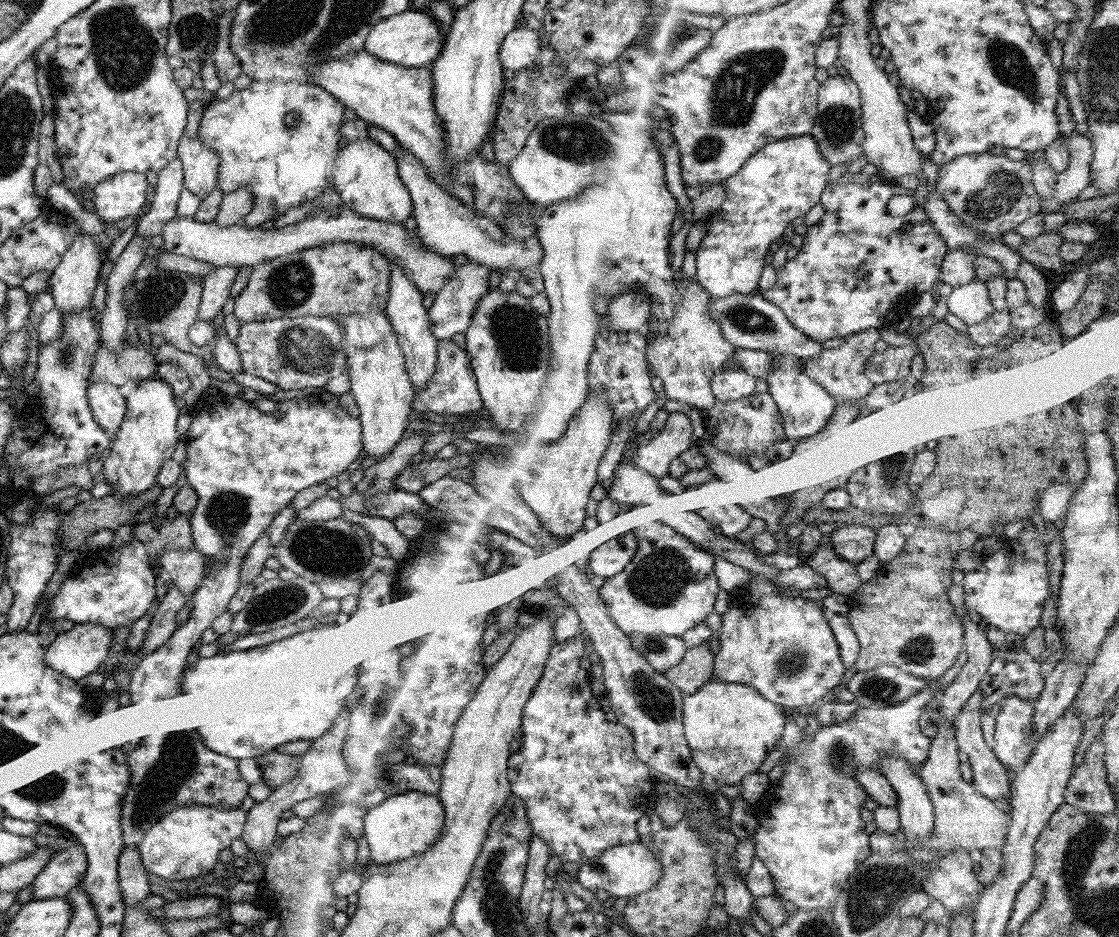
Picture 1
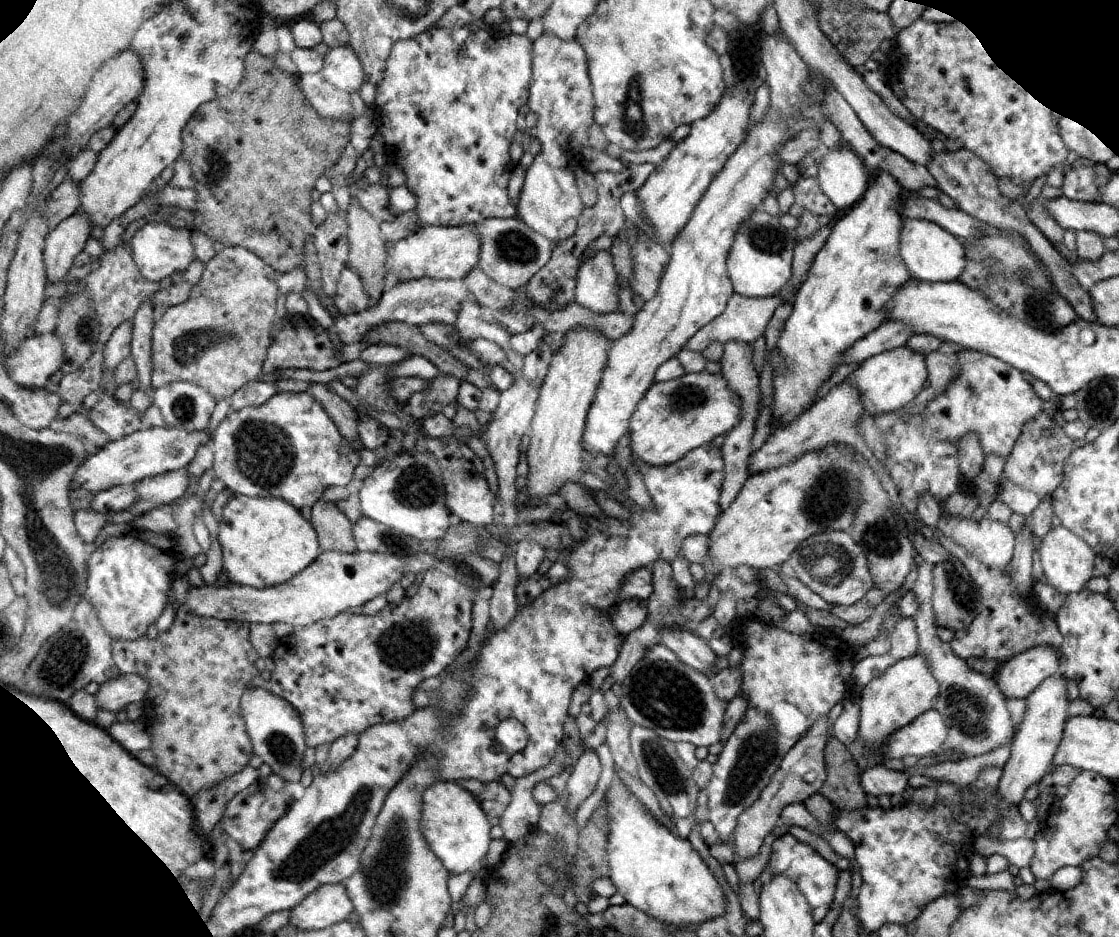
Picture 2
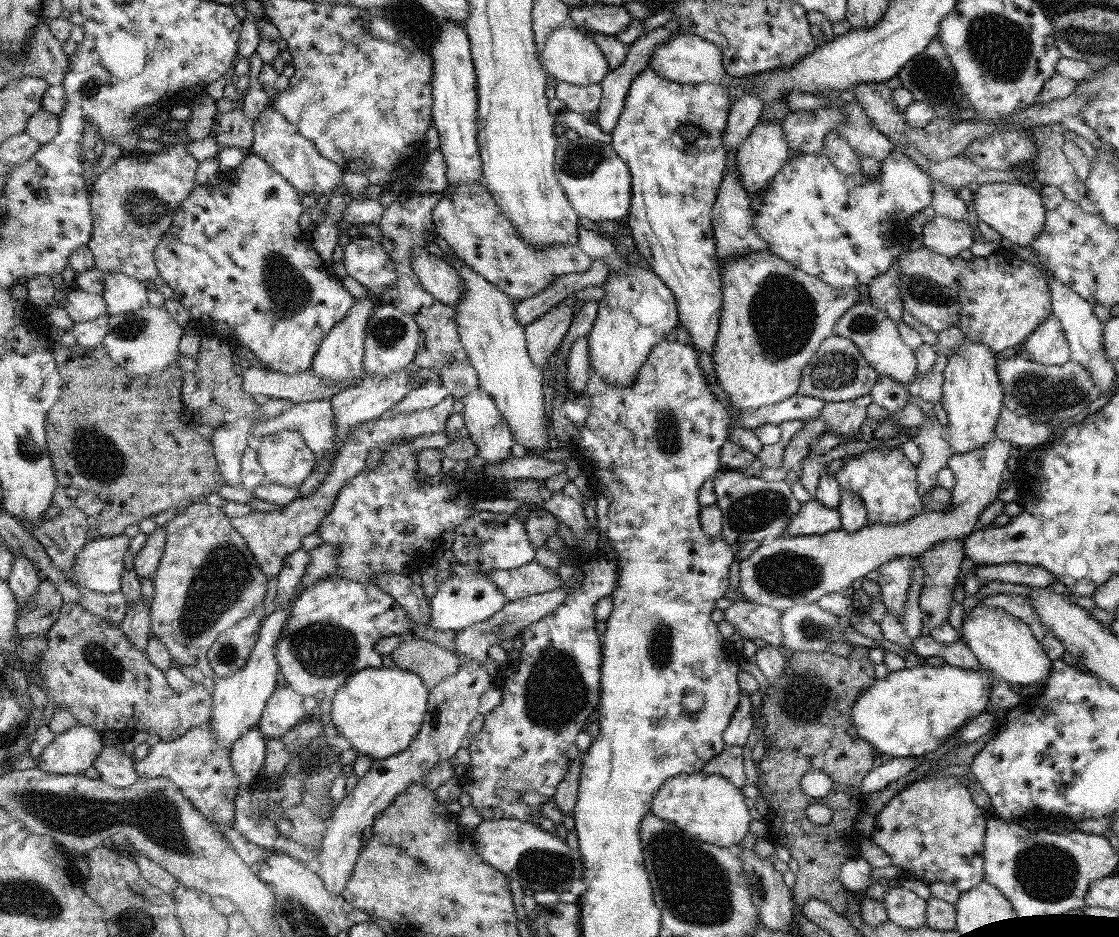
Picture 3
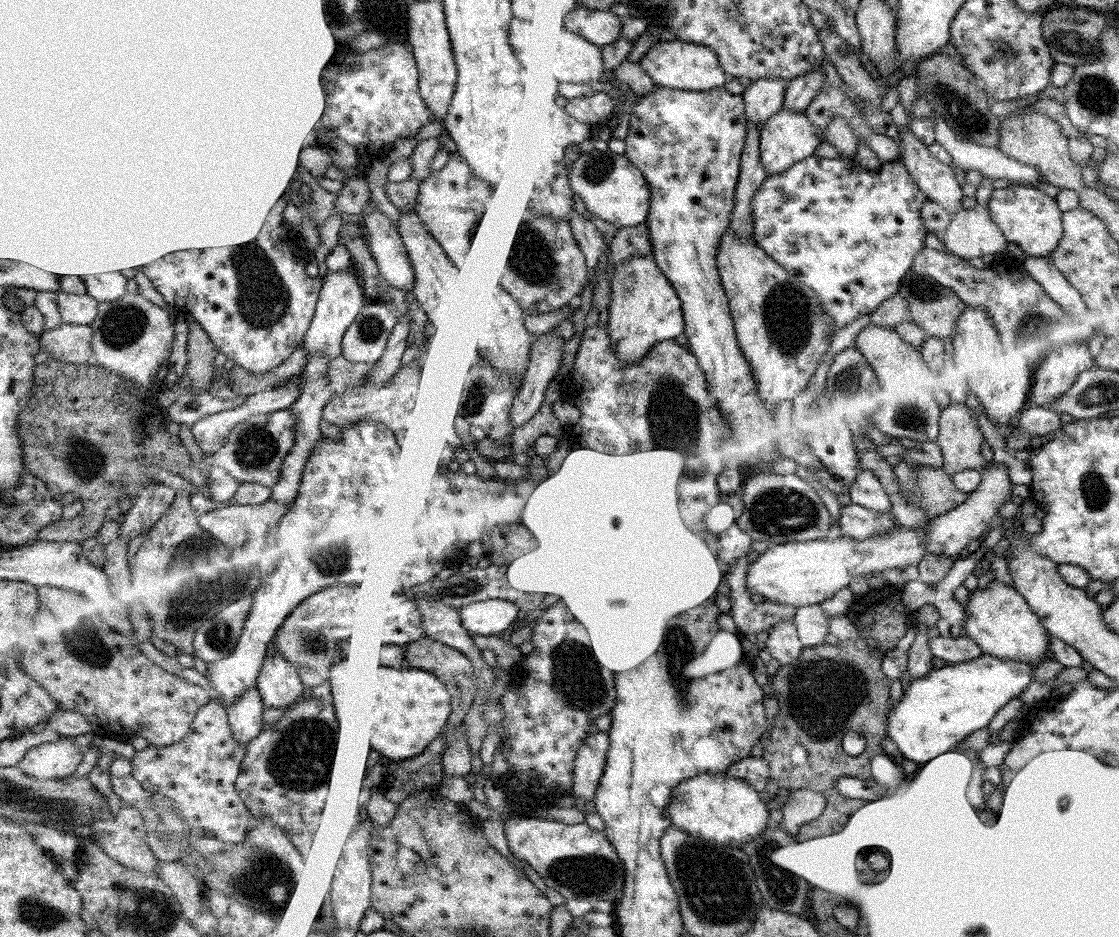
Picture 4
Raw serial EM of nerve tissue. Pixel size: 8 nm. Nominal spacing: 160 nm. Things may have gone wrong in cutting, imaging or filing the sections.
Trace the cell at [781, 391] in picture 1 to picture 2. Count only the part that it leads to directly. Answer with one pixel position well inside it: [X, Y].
[432, 253]

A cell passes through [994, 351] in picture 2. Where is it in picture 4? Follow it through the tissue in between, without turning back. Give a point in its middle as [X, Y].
[928, 2]

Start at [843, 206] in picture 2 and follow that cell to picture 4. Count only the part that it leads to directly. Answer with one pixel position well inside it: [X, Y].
[567, 58]

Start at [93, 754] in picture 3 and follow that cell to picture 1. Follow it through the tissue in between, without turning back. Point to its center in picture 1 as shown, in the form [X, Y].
[1011, 735]

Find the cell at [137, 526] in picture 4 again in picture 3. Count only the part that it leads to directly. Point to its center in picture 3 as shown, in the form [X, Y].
[146, 564]

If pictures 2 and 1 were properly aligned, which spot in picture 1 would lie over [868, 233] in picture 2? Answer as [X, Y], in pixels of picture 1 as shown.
[472, 65]

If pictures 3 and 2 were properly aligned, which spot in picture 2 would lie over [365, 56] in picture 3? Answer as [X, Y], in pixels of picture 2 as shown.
[679, 28]

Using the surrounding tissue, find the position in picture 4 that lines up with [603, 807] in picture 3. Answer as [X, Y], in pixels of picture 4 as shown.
[630, 811]

